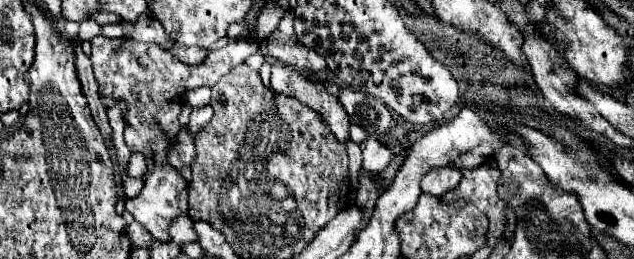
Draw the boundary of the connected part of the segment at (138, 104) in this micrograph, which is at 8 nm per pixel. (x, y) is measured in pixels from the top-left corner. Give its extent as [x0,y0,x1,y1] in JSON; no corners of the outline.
[91,35,259,241]

